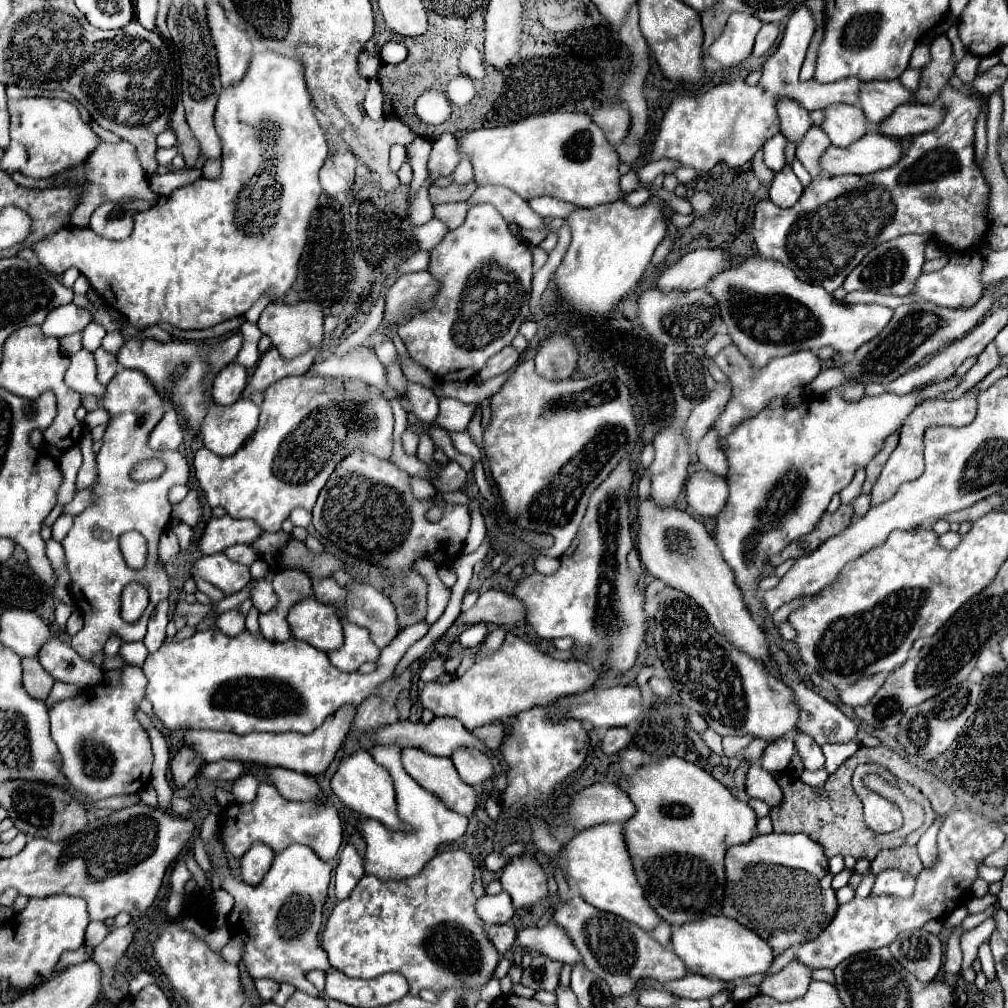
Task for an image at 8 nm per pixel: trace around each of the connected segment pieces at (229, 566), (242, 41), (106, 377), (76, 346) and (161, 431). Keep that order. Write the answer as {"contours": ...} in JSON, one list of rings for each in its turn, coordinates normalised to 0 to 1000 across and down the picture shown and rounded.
{"contours":[[[[222,548],[196,554],[190,562],[190,573],[200,573],[212,579],[224,591],[240,585],[250,575],[248,563],[230,558]]],[[[206,4],[206,24],[216,54],[216,67],[220,85],[236,83],[246,71],[246,60],[250,56],[250,42],[244,32],[228,24],[218,4]]],[[[97,345],[93,349],[93,357],[95,357],[95,365],[97,365],[97,377],[101,381],[107,381],[113,375],[113,371],[117,369],[117,357],[115,357],[115,353],[109,351],[109,349],[105,349],[103,345]]],[[[71,331],[71,333],[67,333],[67,335],[62,335],[62,337],[60,337],[60,341],[62,341],[62,347],[63,347],[63,351],[67,351],[67,353],[75,351],[77,347],[81,347],[79,331]]],[[[167,407],[163,415],[155,421],[155,425],[149,429],[147,442],[151,446],[177,446],[177,442],[183,437],[181,417],[177,417],[175,407]]]]}

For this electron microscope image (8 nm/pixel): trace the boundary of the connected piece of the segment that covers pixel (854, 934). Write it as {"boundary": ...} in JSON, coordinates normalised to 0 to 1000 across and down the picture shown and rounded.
{"boundary":[[[948,804],[938,810],[931,825],[931,851],[923,861],[917,861],[909,871],[909,883],[903,891],[859,889],[835,897],[823,919],[806,935],[792,940],[790,950],[804,960],[829,960],[841,948],[857,942],[869,942],[885,937],[897,923],[915,921],[921,913],[933,913],[964,889],[964,877],[970,871],[974,851],[990,843],[996,835],[996,825],[988,815],[966,804]]]}

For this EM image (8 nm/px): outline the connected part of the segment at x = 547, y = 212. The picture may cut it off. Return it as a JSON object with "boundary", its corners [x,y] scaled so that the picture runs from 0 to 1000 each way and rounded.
{"boundary":[[[536,194],[536,196],[528,196],[526,198],[526,204],[530,210],[534,210],[536,214],[540,216],[563,216],[573,204],[565,202],[565,200],[558,200],[558,198],[552,198],[552,196],[546,196],[546,194]]]}

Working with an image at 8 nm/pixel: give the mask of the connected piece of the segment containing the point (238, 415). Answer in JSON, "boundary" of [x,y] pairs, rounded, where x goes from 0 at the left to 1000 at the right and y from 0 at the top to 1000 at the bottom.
{"boundary":[[[240,395],[230,403],[208,401],[200,423],[200,437],[206,446],[218,452],[232,450],[256,423],[258,405]]]}

